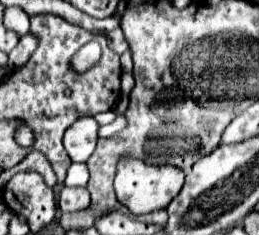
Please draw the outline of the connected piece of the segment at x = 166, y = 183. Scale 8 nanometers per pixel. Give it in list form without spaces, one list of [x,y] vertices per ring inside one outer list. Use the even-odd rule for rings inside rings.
[[[122,156],[118,160],[118,166],[116,166],[114,190],[116,190],[118,200],[134,216],[140,216],[140,214],[154,212],[158,208],[166,208],[172,202],[172,198],[182,190],[184,176],[186,176],[184,170],[180,170],[178,166],[170,166],[170,164],[146,164],[144,160]]]

